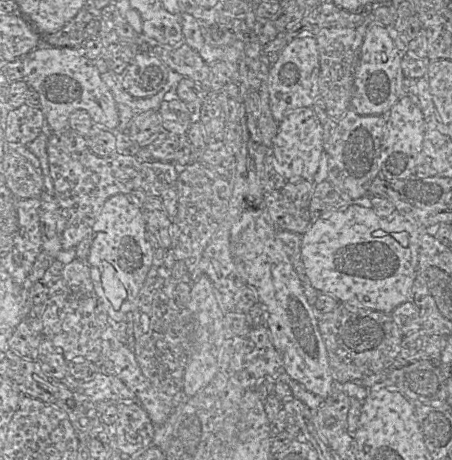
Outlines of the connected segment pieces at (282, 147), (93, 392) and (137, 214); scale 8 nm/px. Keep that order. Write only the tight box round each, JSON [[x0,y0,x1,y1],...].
[[270,108,324,180],[82,373,137,402],[87,194,152,322]]

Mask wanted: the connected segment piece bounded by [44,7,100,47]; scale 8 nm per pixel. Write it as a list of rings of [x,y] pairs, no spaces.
[[[83,7],[60,30],[47,34],[44,44],[54,47],[74,47],[89,40],[96,40],[99,34],[99,26],[100,17],[93,16]]]

